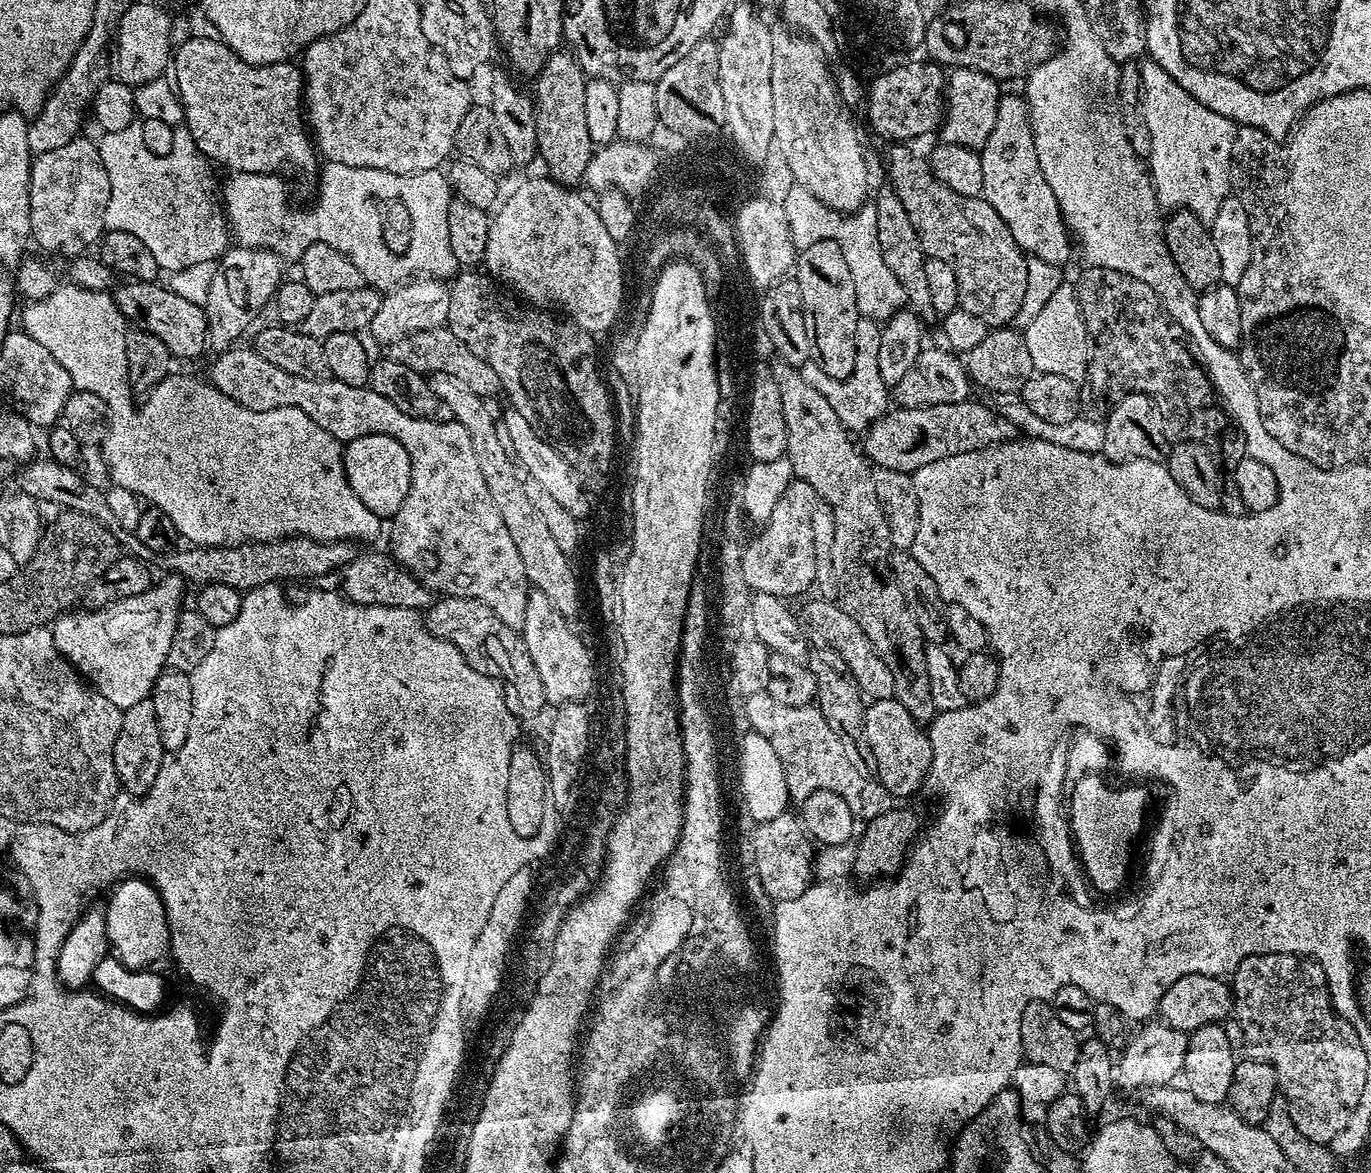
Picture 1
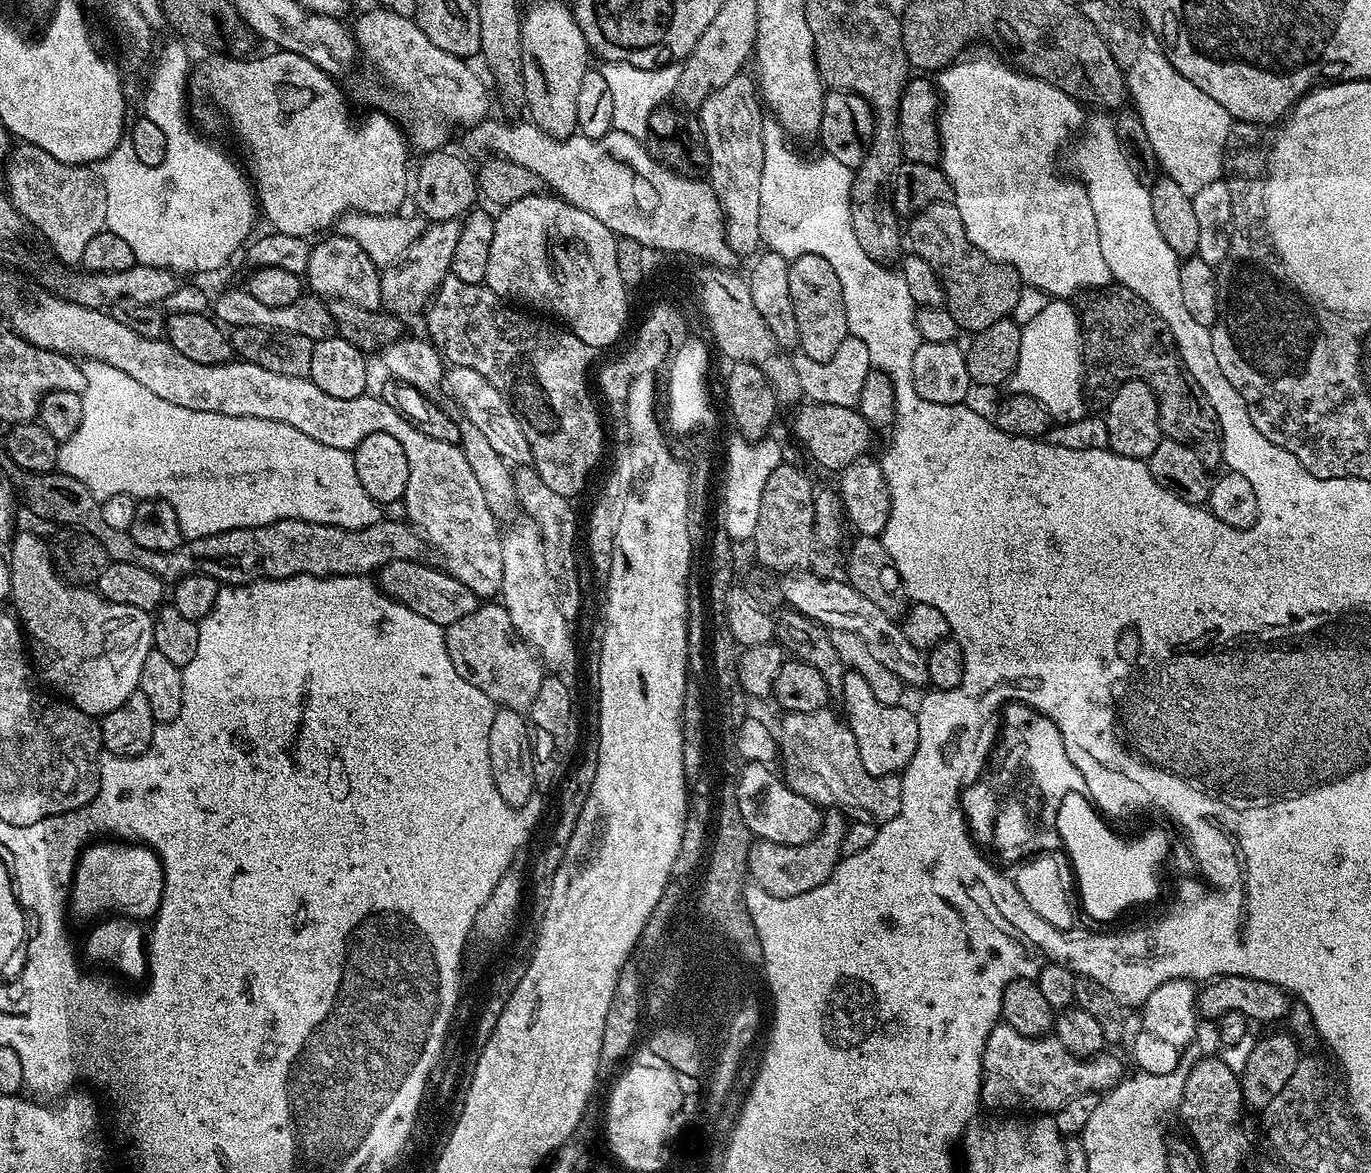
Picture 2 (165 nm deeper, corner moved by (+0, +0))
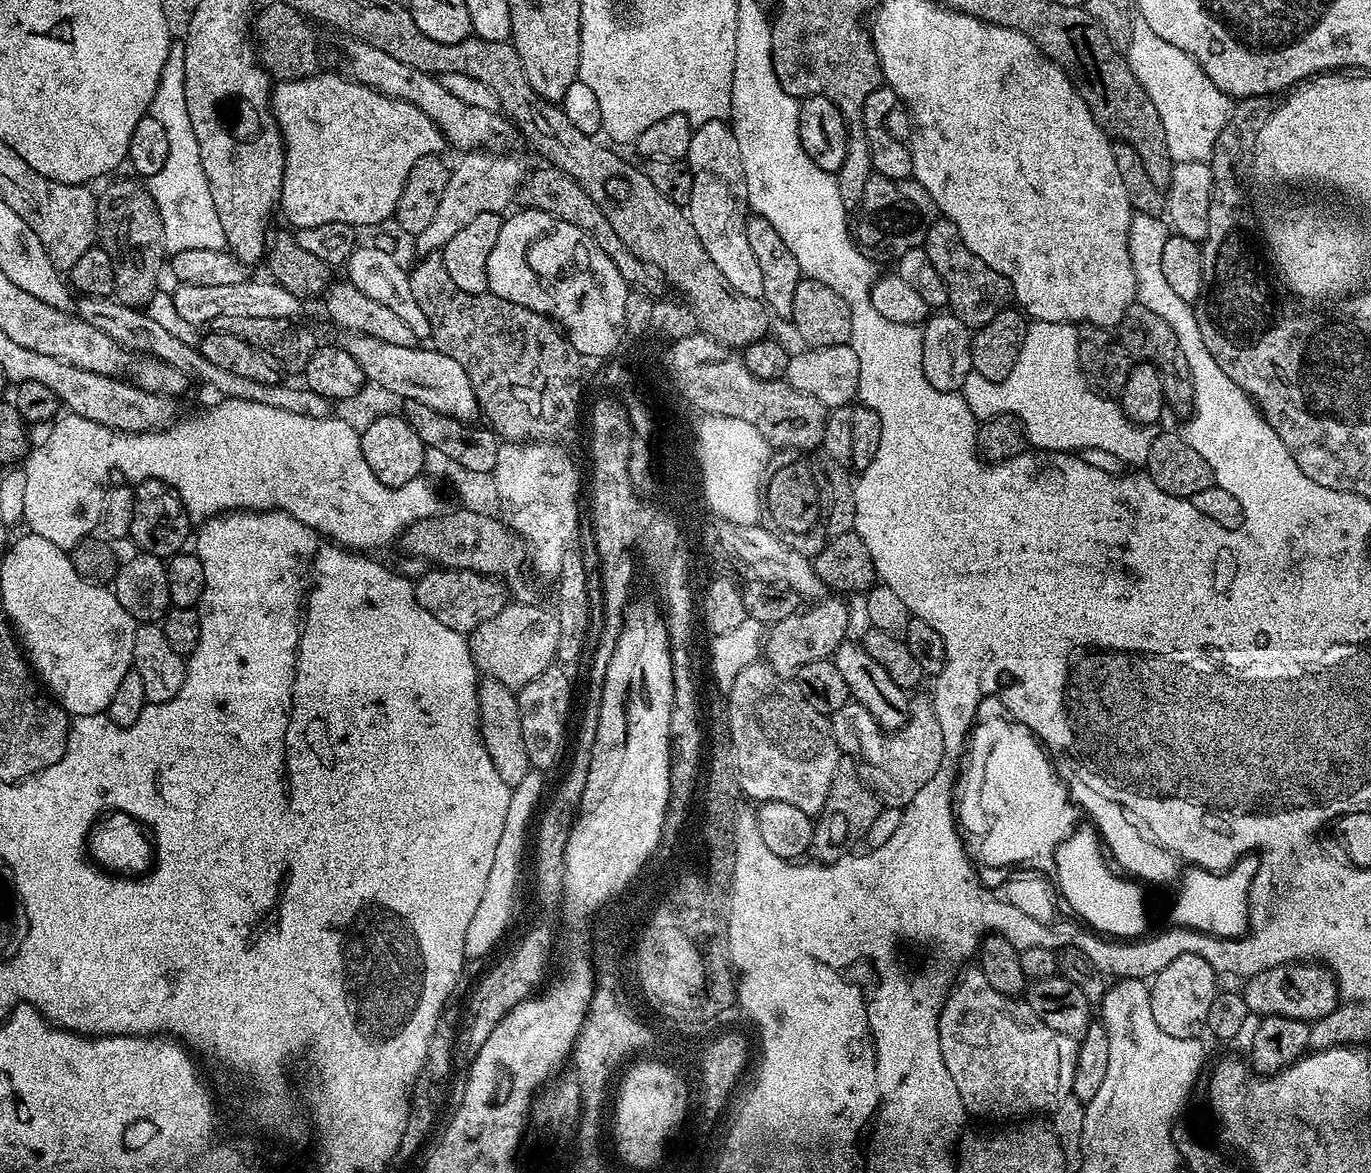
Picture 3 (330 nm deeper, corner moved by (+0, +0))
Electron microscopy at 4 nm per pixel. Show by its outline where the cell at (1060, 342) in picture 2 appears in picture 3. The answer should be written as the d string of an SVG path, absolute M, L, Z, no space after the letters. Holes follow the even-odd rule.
M1032 320L1025 330L1025 338L1021 342L1017 361L1004 381L987 381L974 371L968 375L962 389L966 406L970 406L970 410L980 422L992 416L1015 416L1024 427L1027 443L1044 454L1109 452L1114 459L1121 460L1124 464L1147 465L1150 446L1158 434L1157 429L1136 424L1120 409L1119 403L1100 394L1085 391L1084 383L1077 373L1076 351L1072 328L1064 328L1058 323L1045 320Z

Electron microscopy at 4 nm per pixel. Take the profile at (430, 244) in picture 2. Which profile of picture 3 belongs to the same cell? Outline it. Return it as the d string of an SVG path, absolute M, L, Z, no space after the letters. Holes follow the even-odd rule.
M472 150L467 153L468 156L461 162L457 168L453 167L448 173L446 190L442 194L442 202L438 202L438 214L434 214L434 222L426 226L415 236L417 253L436 254L462 230L462 226L468 225L478 214L487 212L505 211L511 200L517 199L520 191L520 185L526 179L524 164L516 156L495 156L497 153L492 150Z

